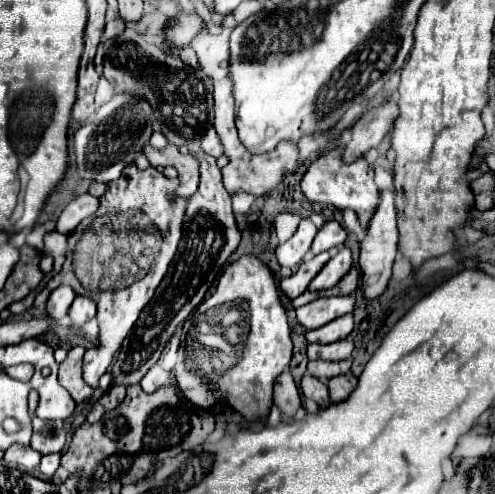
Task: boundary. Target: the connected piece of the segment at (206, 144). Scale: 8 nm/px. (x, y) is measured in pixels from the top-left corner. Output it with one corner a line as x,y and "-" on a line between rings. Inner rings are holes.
208,130
206,132
206,136
202,138
202,150
206,152
206,154
210,154
210,156
214,156
214,158
220,158
222,154
224,154
224,150
222,150
222,146
220,146
220,138
218,138
218,134
214,132
214,130

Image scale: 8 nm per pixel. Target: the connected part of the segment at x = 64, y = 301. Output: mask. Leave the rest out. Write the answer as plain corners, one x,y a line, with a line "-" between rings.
58,286
56,290
52,290
48,304
46,304
46,312
52,320
62,320
68,314
68,308
72,304
72,300
76,298
74,290
70,286

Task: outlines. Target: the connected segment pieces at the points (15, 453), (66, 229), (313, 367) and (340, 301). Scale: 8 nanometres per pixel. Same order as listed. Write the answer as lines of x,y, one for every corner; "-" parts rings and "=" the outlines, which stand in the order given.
14,444
10,446
1,460
2,464
8,469
18,469
22,472
30,472
34,468
38,468
42,454
32,450
30,446
20,446
=
80,194
64,208
64,212
58,218
56,230
60,230
60,234
70,234
84,218
94,216
96,210
98,210
98,198
92,194
=
344,360
344,362
308,362
308,374
322,380
322,382
328,382
334,376
350,372
350,364
352,364
352,360
=
330,296
330,298
318,298
306,306
296,308
296,320
306,328
320,328
326,322
332,322
338,316
344,316
354,310
354,298
352,296

